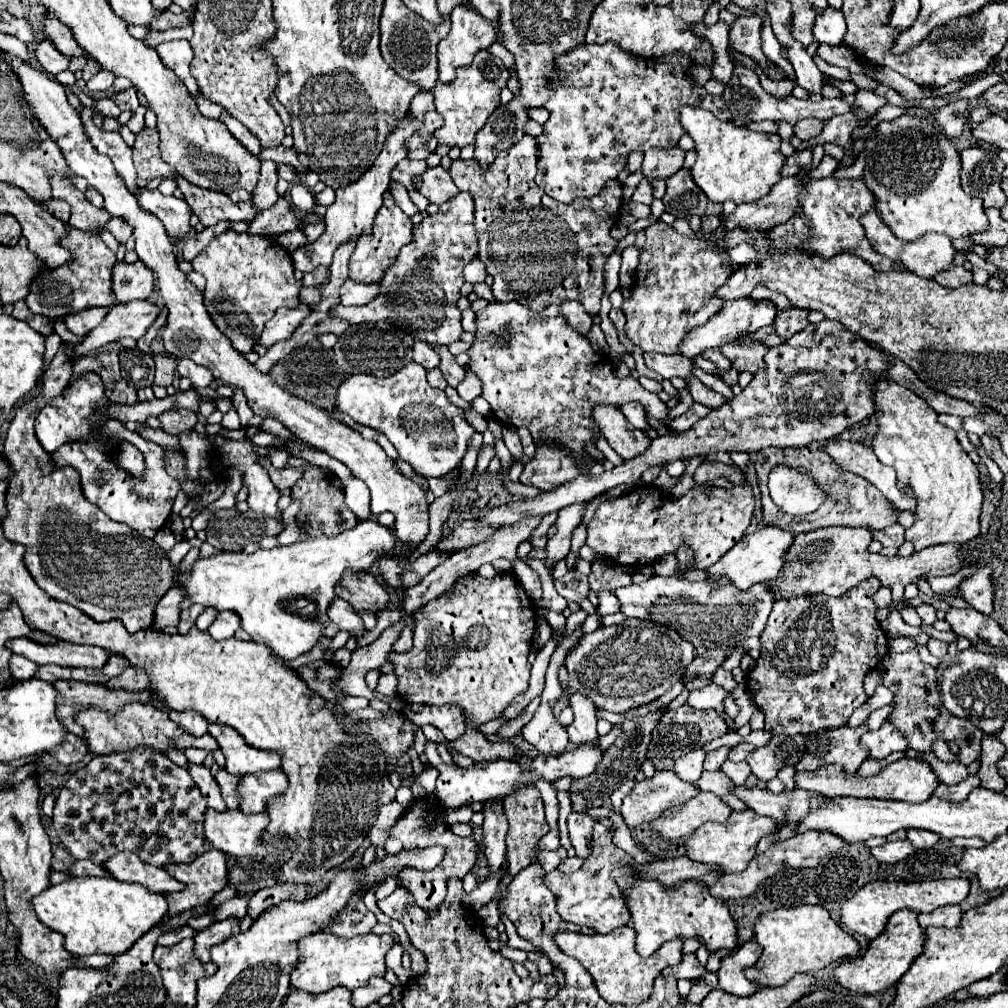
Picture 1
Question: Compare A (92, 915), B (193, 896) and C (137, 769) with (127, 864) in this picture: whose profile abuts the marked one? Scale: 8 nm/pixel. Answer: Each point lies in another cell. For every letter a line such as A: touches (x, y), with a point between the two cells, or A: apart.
A: touches (137, 883)
B: touches (176, 880)
C: touches (133, 853)

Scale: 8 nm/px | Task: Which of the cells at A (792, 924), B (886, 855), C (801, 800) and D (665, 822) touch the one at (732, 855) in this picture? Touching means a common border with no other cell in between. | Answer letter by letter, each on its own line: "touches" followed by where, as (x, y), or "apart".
A: apart
B: apart
C: touches (761, 814)
D: touches (707, 822)

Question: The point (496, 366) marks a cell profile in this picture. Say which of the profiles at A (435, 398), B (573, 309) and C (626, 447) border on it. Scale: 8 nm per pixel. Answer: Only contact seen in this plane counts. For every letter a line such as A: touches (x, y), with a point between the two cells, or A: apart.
A: apart
B: touches (570, 324)
C: touches (595, 407)

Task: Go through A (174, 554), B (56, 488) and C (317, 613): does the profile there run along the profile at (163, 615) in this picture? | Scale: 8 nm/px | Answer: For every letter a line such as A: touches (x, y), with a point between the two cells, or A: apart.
A: apart
B: touches (156, 604)
C: touches (181, 590)

